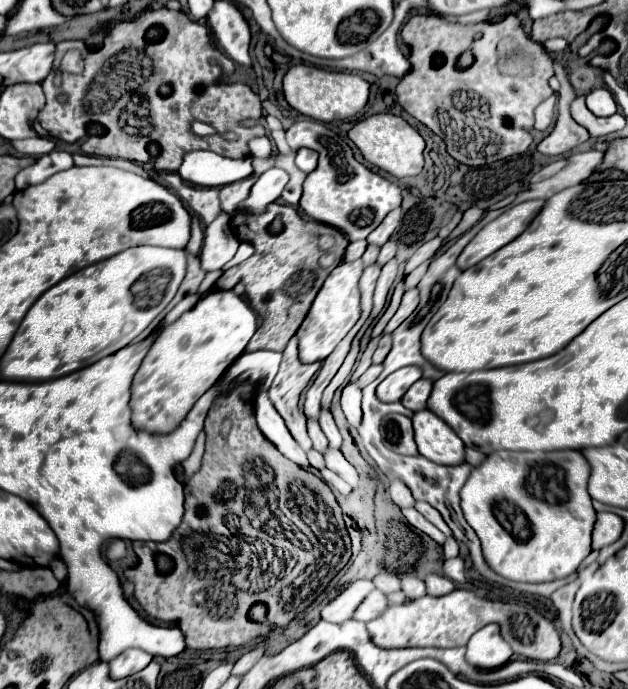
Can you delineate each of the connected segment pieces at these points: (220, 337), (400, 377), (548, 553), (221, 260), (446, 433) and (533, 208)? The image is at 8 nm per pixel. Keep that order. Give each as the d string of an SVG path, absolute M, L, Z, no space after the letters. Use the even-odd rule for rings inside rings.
M210 290L194 308L162 328L132 380L132 426L150 434L168 434L182 424L196 400L236 362L256 332L254 310L234 290Z
M404 366L396 372L392 372L386 380L380 382L380 386L376 388L376 394L382 402L398 402L406 390L422 378L422 370L418 366Z
M498 450L476 466L460 498L462 512L482 542L488 566L508 580L532 584L574 574L590 554L590 534L596 522L596 510L586 490L588 476L588 464L576 450Z
M220 214L212 224L206 226L206 238L200 252L200 262L204 270L220 270L226 262L230 262L238 250L240 242L232 234L228 226L228 216Z
M420 410L412 416L412 422L418 452L424 458L448 466L464 462L464 442L442 418L430 410Z
M544 200L522 202L522 204L516 204L516 206L508 208L506 212L502 212L496 220L488 222L462 250L456 266L460 270L468 270L468 268L476 266L480 260L484 260L490 254L494 254L496 250L500 250L502 246L506 246L508 242L512 242L514 238L518 238L526 230L526 226L532 222L532 218L540 212L542 204L544 204Z

